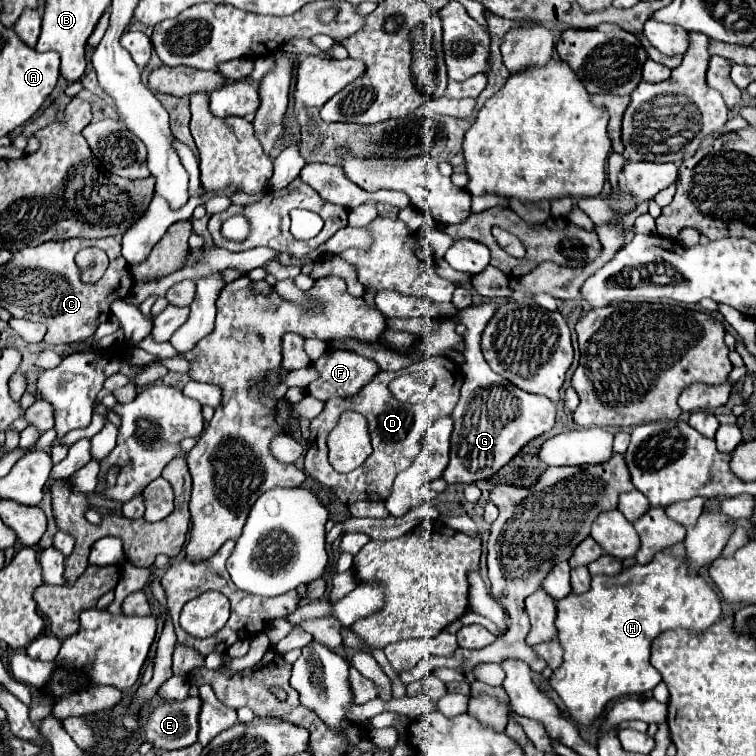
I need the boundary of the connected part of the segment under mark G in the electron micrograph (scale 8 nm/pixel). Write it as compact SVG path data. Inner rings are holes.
M484 302L478 306L470 306L460 310L456 316L452 316L452 322L460 326L460 334L464 336L464 358L466 364L462 366L464 372L464 384L462 384L462 394L460 394L460 402L456 404L454 412L452 412L452 420L454 420L454 432L452 432L452 446L450 446L450 462L442 474L442 478L448 484L472 484L478 480L486 480L490 476L494 476L502 466L506 466L530 440L548 434L554 426L556 420L556 404L552 400L548 400L546 396L538 396L538 394L528 394L516 386L512 386L506 378L502 378L500 374L496 374L488 362L482 356L480 350L480 334L486 328L488 320L492 318L492 314L496 312L496 304L494 302Z

